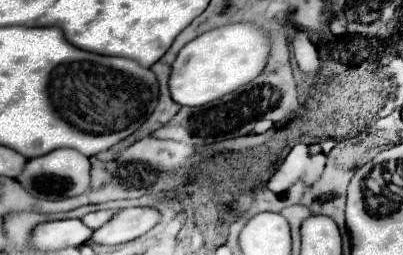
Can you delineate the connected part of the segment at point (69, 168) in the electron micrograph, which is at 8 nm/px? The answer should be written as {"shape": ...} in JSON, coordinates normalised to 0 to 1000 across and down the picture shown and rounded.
{"shape":[[[139,584],[119,608],[89,616],[65,639],[60,671],[45,686],[45,710],[69,757],[99,780],[159,780],[189,773],[223,741],[223,624],[189,584]]]}

